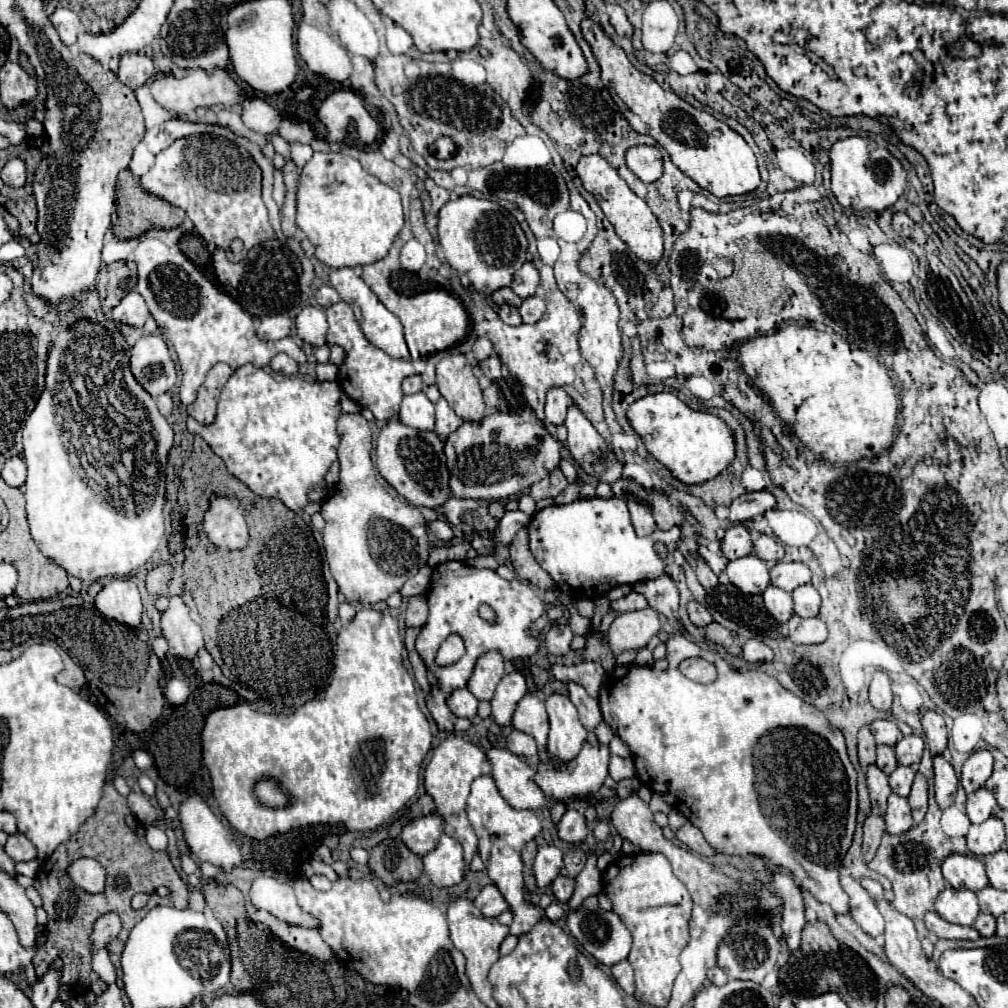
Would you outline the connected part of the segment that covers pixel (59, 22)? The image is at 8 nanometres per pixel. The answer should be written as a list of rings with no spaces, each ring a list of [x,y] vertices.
[[[56,8],[50,16],[50,22],[54,20],[54,28],[58,30],[60,34],[60,40],[66,44],[66,46],[72,46],[76,42],[76,36],[78,36],[78,30],[80,30],[80,20],[78,16],[68,10],[68,8]]]

